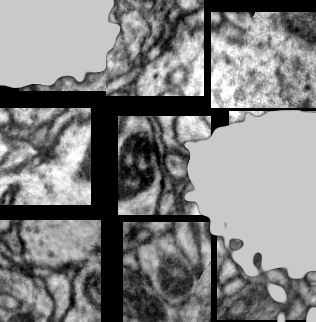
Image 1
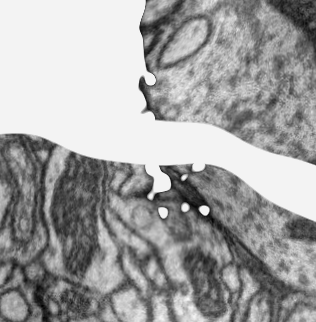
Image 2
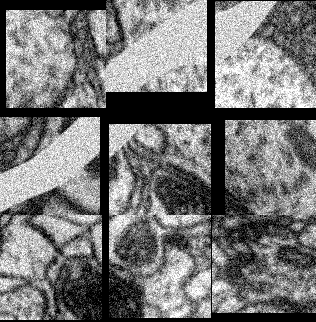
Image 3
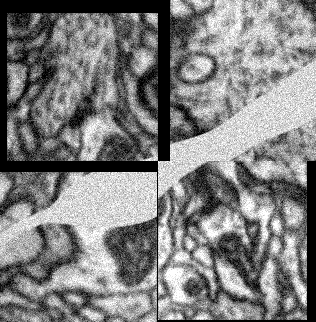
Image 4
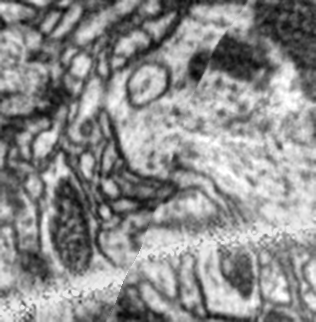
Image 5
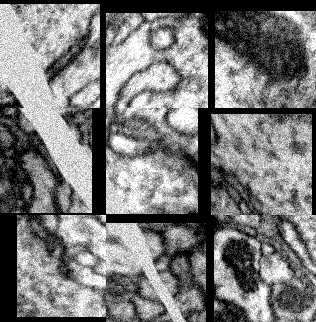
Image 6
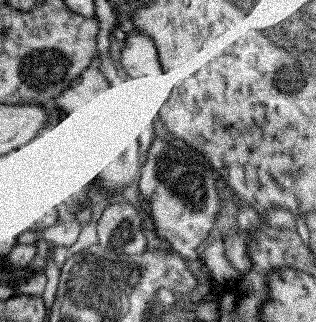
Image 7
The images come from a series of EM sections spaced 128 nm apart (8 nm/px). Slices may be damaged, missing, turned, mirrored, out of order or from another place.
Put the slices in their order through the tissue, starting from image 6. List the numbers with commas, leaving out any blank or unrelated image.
6, 5, 2, 4, 1, 3, 7

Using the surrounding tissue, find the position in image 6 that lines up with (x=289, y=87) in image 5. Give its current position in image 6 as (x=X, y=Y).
(x=306, y=48)

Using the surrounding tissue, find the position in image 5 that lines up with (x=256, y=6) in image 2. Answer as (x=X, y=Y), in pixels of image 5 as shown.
(x=232, y=36)

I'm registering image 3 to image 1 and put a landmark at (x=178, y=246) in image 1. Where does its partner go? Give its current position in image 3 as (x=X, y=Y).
(x=145, y=234)

